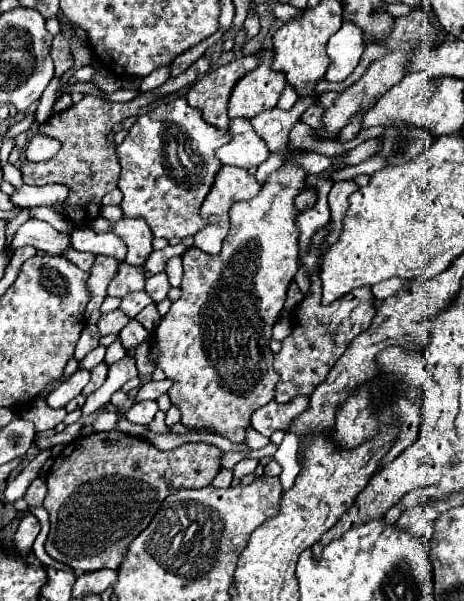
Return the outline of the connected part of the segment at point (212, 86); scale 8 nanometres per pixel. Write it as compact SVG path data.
M255 54L241 56L231 64L211 70L203 78L199 78L189 88L185 98L189 104L195 104L195 108L201 110L205 122L227 130L231 122L227 116L227 102L229 102L231 90L245 74L255 70L259 64L261 64L261 56L255 56Z

